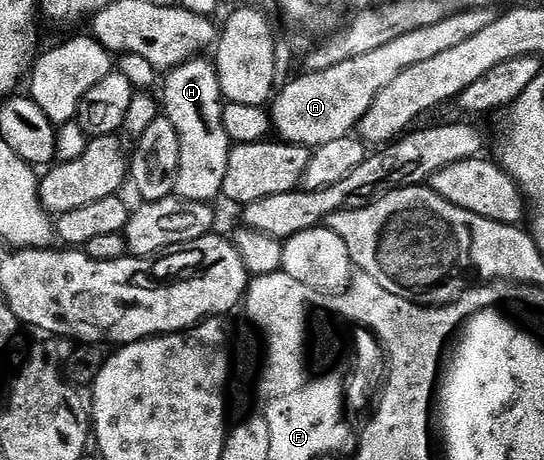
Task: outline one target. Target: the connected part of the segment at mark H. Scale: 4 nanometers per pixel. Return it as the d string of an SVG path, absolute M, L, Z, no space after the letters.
M207 59L187 61L184 65L179 65L166 74L161 85L161 90L163 89L161 105L165 110L165 117L167 113L168 119L171 120L168 121L170 128L177 131L179 146L181 147L181 163L179 164L179 174L175 180L175 193L185 198L186 201L211 203L214 202L215 196L218 198L222 194L225 175L229 171L229 155L233 148L233 142L227 134L225 102L219 82L219 73L210 60L203 60Z

